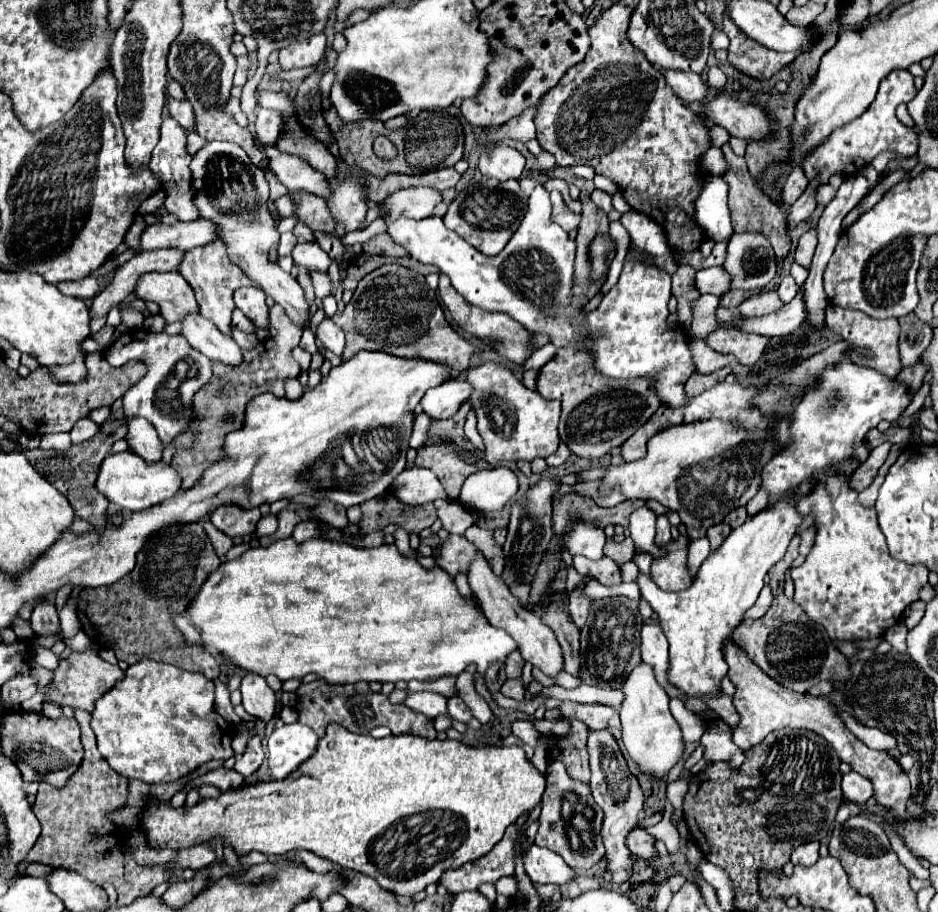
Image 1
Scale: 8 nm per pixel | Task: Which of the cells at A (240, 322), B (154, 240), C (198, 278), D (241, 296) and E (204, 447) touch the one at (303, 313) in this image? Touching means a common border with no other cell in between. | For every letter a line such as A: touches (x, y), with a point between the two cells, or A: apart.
A: apart
B: touches (213, 223)
C: touches (242, 271)
D: touches (262, 290)
E: touches (288, 316)

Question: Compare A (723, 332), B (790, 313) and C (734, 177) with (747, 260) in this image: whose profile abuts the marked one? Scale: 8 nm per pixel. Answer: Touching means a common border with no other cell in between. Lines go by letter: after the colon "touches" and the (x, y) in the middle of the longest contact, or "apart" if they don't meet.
A: apart
B: apart
C: touches (765, 237)

